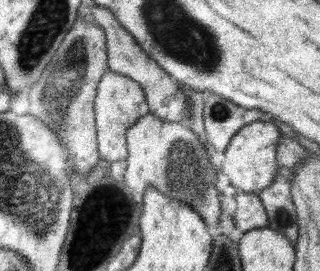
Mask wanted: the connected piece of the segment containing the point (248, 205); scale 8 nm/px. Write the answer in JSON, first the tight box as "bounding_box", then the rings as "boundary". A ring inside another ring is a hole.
{"bounding_box":[233,193,269,232],"boundary":[[[243,193],[235,195],[233,221],[235,228],[241,232],[252,231],[269,226],[269,217],[258,193]]]}

